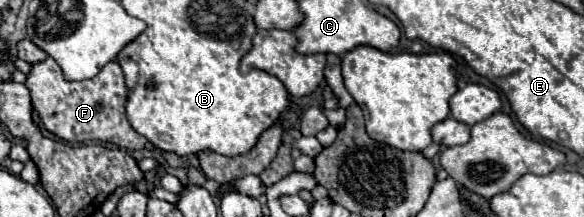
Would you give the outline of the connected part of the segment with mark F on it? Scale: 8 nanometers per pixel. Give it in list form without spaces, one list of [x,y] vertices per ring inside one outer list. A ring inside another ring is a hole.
[[[47,57],[45,61],[31,65],[25,87],[31,93],[31,105],[39,115],[43,127],[59,139],[65,139],[69,143],[103,141],[129,151],[143,149],[147,143],[147,139],[139,135],[125,117],[127,87],[117,61],[109,61],[107,65],[103,65],[93,79],[65,81],[61,75],[61,67],[51,57]]]

